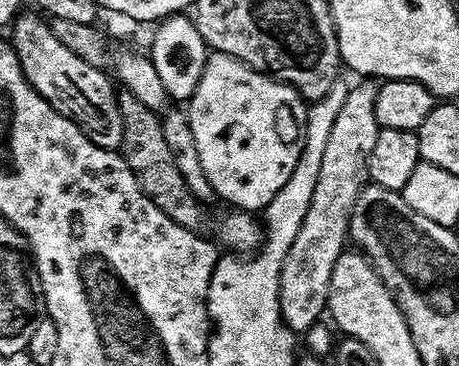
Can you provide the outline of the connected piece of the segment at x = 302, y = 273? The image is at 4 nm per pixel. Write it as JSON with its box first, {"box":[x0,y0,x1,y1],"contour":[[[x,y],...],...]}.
{"box":[278,82,380,333],"contour":[[[373,82],[350,87],[344,101],[325,132],[324,157],[320,161],[320,177],[312,189],[312,201],[278,278],[278,300],[282,321],[295,333],[305,333],[322,319],[330,296],[330,278],[336,261],[348,243],[350,214],[356,197],[367,186],[372,148],[380,130],[376,121],[378,87]]]}

